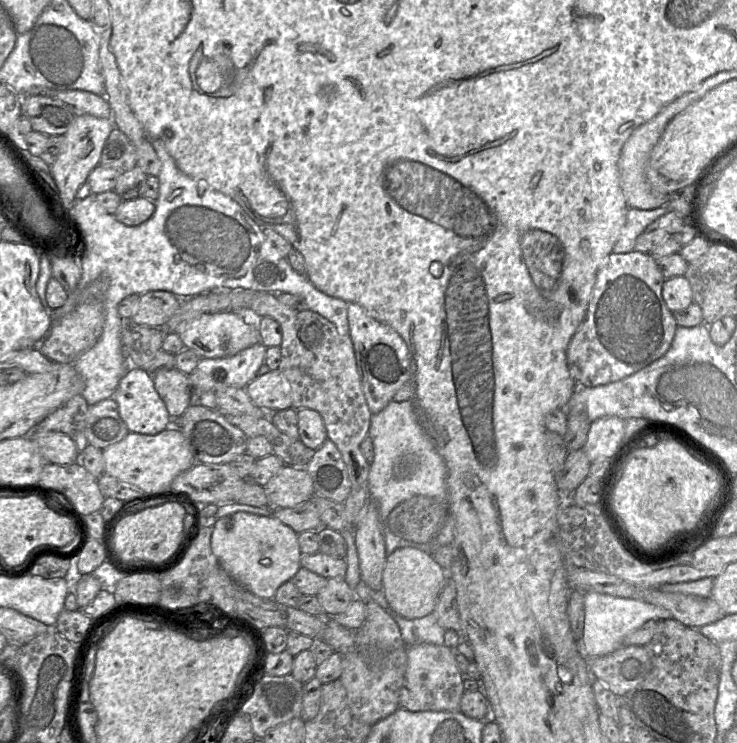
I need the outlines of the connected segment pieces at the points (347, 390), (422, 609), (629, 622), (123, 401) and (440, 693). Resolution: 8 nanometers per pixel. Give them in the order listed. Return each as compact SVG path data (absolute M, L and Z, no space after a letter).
M256 292L253 295L249 310L250 317L271 317L281 326L281 363L277 371L283 375L289 387L292 407L296 410L313 409L321 415L327 437L336 445L347 467L351 489L367 485L370 464L364 458L360 446L368 435L372 413L363 393L350 335L341 335L333 323L314 311L300 311L287 307L277 299L275 294L269 292Z
M402 547L386 558L382 587L394 612L406 619L416 619L434 611L446 578L446 572L431 555L414 547Z
M598 592L585 593L584 605L585 622L579 645L587 659L605 656L624 646L625 637L650 620L672 618L671 612L661 606Z
M130 367L120 380L113 398L129 432L156 435L172 425L166 405L155 389L153 376L143 368Z
M420 643L406 646L405 680L399 691L399 705L409 711L460 711L465 692L464 677L459 671L455 651L443 645Z

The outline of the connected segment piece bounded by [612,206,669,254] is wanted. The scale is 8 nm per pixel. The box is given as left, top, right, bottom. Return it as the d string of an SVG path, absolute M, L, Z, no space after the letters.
M666 206L647 210L628 208L626 223L612 249L612 253L621 254L633 251L637 237L648 225L668 211Z

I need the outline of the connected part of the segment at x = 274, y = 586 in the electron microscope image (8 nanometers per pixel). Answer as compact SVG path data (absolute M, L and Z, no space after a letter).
M236 512L223 517L213 526L210 545L229 576L260 598L273 599L278 588L290 581L301 567L298 534L274 515L264 517Z

